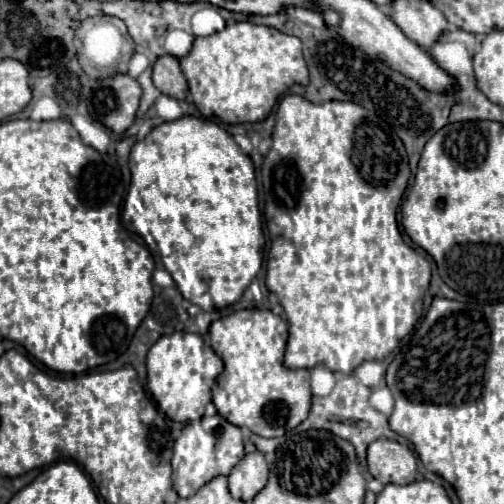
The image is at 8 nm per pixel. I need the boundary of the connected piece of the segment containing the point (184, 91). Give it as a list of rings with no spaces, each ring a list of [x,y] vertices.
[[[164,55],[154,63],[154,85],[162,89],[164,95],[170,95],[174,99],[188,99],[188,83],[180,69],[180,63],[172,55]]]

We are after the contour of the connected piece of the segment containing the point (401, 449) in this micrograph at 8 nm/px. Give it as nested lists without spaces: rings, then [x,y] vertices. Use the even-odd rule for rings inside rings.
[[[378,439],[368,447],[368,471],[370,471],[371,479],[367,482],[367,489],[376,495],[384,489],[383,483],[408,485],[408,483],[412,483],[416,479],[416,455],[414,455],[414,451],[410,447],[400,445],[398,441]]]

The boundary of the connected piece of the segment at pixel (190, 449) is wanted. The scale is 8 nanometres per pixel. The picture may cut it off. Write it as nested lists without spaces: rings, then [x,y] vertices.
[[[202,417],[200,421],[188,423],[182,429],[182,435],[174,443],[174,457],[172,457],[172,479],[174,489],[180,497],[194,495],[202,485],[218,475],[228,475],[230,469],[244,457],[244,443],[242,433],[236,425],[228,423],[224,417]]]

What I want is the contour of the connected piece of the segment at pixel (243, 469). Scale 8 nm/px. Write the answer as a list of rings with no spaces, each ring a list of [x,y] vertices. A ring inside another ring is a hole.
[[[262,453],[246,455],[228,475],[228,489],[234,499],[252,501],[268,481],[268,463]]]

